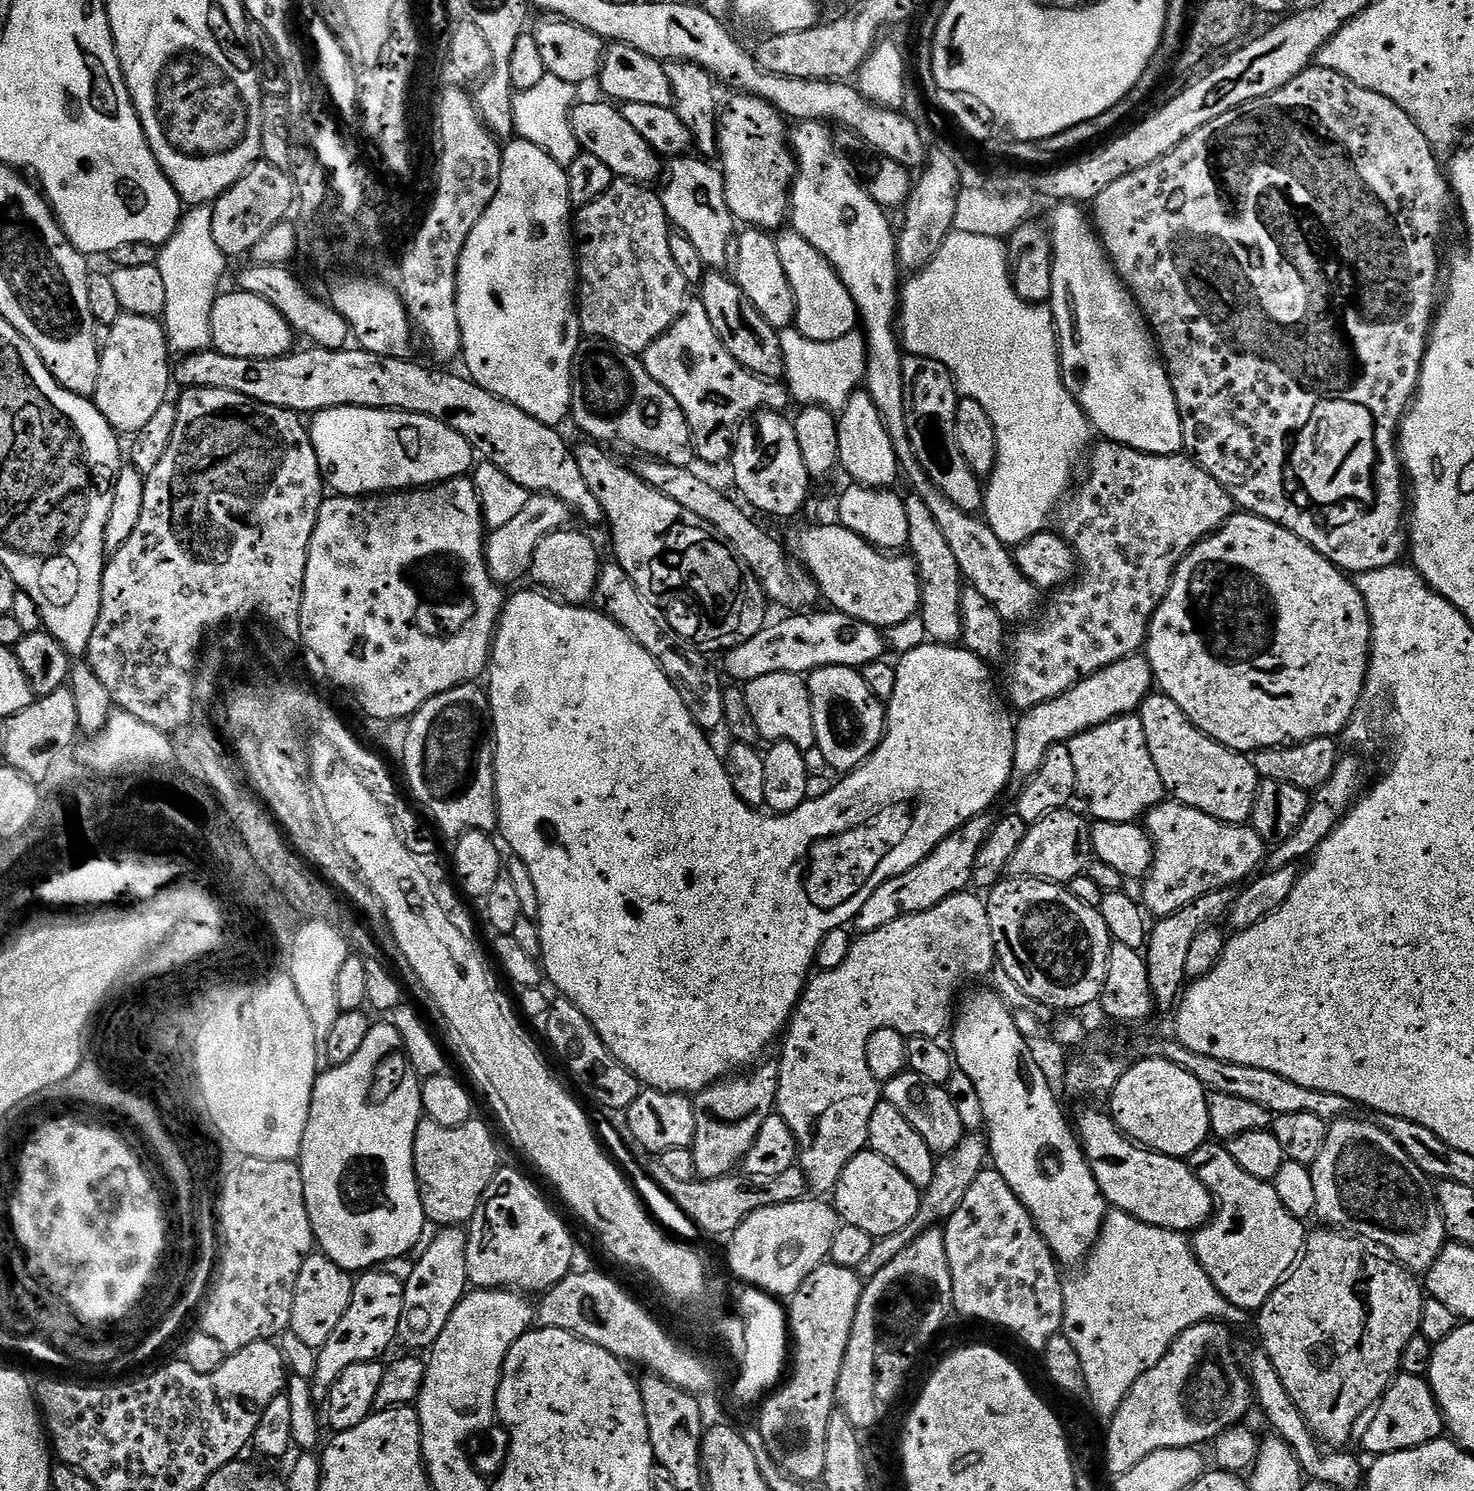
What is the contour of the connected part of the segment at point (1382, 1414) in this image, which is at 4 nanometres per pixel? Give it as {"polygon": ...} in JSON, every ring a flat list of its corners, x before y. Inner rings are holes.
{"polygon":[[1397,1375,1384,1391,1383,1398,1371,1413,1367,1424,1368,1429,1364,1432,1364,1448,1372,1452,1373,1457,1422,1446,1431,1440,1441,1439,1446,1432,1444,1414,1434,1398,1431,1386,1423,1376]]}

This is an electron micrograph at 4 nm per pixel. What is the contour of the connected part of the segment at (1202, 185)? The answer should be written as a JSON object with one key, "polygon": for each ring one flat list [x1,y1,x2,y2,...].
{"polygon":[[1309,66,1305,72,1298,74,1298,78,1286,82,1282,90,1274,90,1274,94,1266,94,1266,98,1246,102,1222,114,1222,118,1214,118,1214,122,1206,122,1202,130,1194,130,1190,138,1186,138,1177,148,1170,150,1170,154,1158,158,1158,162,1150,162,1150,166,1142,166,1142,170,1134,170,1134,174,1126,174,1126,178,1118,178,1118,182,1106,186,1106,190,1102,190,1102,194,1098,194,1098,198,1091,205,1093,212,1091,215,1094,217,1094,227,1100,242,1108,253,1109,260,1112,261,1112,267,1116,269,1116,273,1120,275,1132,297,1136,299,1141,312,1144,313,1144,319,1148,321,1148,326,1156,338,1158,351,1164,358,1164,366,1168,369,1168,377,1182,418,1185,449,1191,453,1196,463,1202,465,1222,487,1228,489,1233,501,1243,511,1266,518,1290,530,1295,536,1302,538,1302,542,1306,542,1315,552,1321,552,1330,563,1335,564,1345,574,1382,570,1391,564,1401,563,1406,556,1406,532,1405,529,1404,532,1400,529,1403,524,1404,527,1406,524,1406,476,1402,471,1402,457,1398,451,1396,439,1404,414,1408,411,1420,387,1422,362,1428,349,1434,317,1438,312,1436,287,1440,284,1440,239,1444,236,1444,227,1447,226,1452,212,1454,216,1454,193,1445,169,1444,172,1440,169,1440,160,1441,157,1432,148,1431,142,1426,140,1425,134,1422,134,1415,121,1390,98,1356,85,1350,78,1334,70]]}

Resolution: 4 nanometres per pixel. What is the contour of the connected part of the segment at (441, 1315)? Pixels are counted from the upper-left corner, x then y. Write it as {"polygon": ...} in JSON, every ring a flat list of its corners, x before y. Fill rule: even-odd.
{"polygon":[[460,1226,441,1227,439,1234,430,1242,424,1252,420,1252,420,1261,412,1268,412,1273,404,1280,404,1324,407,1331,402,1340,409,1344,409,1349,431,1349,433,1342,442,1334,450,1314,458,1302,469,1291,468,1271,466,1270,466,1246,468,1233],[408,1328,412,1332,408,1332]]}

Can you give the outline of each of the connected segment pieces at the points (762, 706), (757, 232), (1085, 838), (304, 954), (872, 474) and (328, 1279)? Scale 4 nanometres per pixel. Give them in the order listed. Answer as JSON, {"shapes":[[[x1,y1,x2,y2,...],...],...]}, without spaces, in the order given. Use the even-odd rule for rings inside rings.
{"shapes":[[[798,672,766,674,766,678,754,678,743,685,750,714,754,714,754,726,758,726,761,741,789,740,803,752,816,747,814,734,814,710,810,702,807,679]],[[749,227,741,231,734,244,734,264,735,260,736,284,758,308,758,312,777,330,791,327,796,318,796,299,790,278,786,278,786,270,782,270,782,258,778,258,776,236,763,228]],[[1071,807,1059,808,1029,827,1026,838,1022,838,1022,846,1018,846,1014,858,1010,858,1008,872,1013,877,1028,876,1031,880,1050,880,1054,884,1067,885,1074,877,1087,873,1090,857,1093,855,1092,824,1087,815,1079,816,1072,811]],[[308,918,296,931,293,954,290,957,292,972,290,979,298,990,306,1010,310,1010,310,1022,314,1022,314,1034,317,1041,324,1041,330,1034,334,1022,338,1022,341,1010,338,1006,338,974,342,971,342,962,350,954,350,945,343,934,324,920]],[[857,390,852,393,848,400,844,411,839,413,838,419,840,425,838,426,838,450,840,451,839,467,844,468,844,472,849,477,849,481,857,484,865,484,868,488,887,488,891,489,892,484,896,480,896,475,901,475,902,469,900,466,900,459,896,456,894,450,894,442,890,440,890,434,884,425,882,414,878,412,878,406,874,404,874,398,870,396,867,390]],[[313,1254,302,1262,302,1270,298,1274,298,1282,294,1290,294,1310,292,1311,292,1327,294,1333,298,1334,306,1345,318,1350,330,1342,330,1334,334,1334,338,1322,342,1322,342,1314,346,1314,346,1306,350,1306,352,1297,353,1277,343,1268,338,1266,328,1256]]]}

